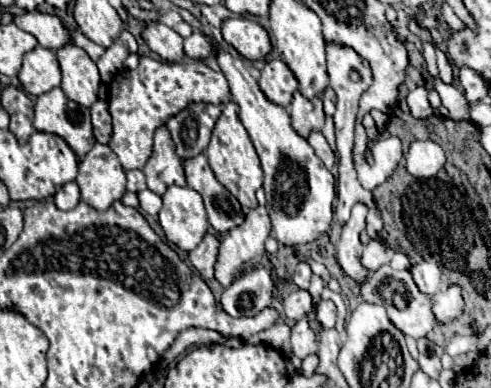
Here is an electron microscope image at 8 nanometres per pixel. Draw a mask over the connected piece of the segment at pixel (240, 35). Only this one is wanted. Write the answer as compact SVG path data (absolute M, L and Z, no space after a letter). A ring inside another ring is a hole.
M233 17L223 21L223 39L245 59L263 59L271 51L269 33L253 17Z

